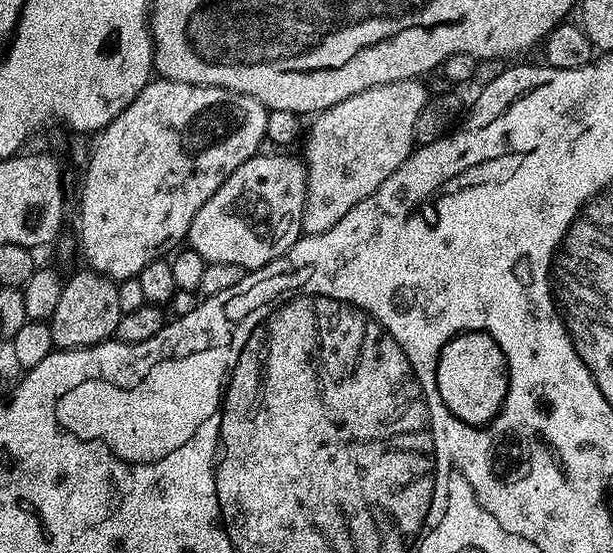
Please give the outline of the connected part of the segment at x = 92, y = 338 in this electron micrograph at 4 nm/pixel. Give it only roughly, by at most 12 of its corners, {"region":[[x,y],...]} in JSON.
{"region":[[67,276],[48,322],[58,349],[111,340],[123,315],[115,282]]}

